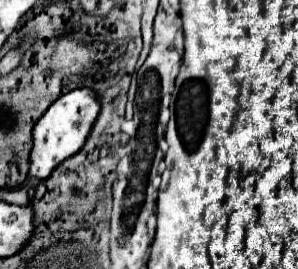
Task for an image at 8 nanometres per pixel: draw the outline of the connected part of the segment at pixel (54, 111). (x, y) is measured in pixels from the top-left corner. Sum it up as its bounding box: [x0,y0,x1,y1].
[30,89,98,179]

